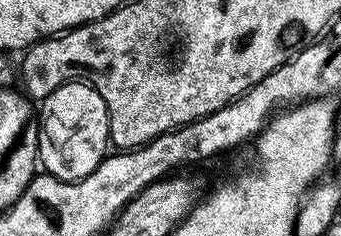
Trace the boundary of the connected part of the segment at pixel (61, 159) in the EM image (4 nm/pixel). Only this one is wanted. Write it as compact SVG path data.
M68 81L43 98L40 105L37 160L43 172L63 181L80 181L90 175L107 156L111 140L108 108L101 93L88 82Z

